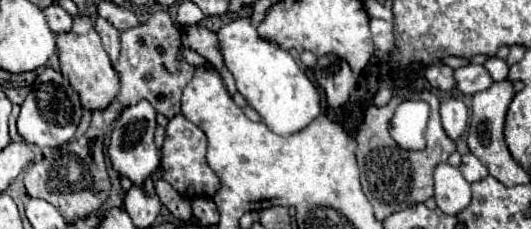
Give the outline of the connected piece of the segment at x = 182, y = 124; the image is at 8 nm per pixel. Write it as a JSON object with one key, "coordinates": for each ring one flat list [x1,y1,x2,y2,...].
{"coordinates":[[176,115,166,125,166,137,162,147,162,179,168,181,180,195,192,199,198,195,212,197,220,189,220,181,206,161,206,135,200,127,188,121,184,115]]}

